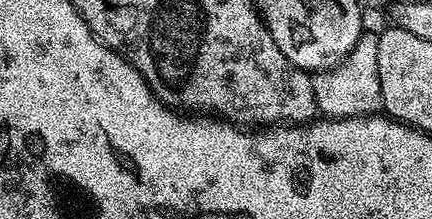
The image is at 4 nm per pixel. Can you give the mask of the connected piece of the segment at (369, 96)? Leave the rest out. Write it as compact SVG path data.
M363 33L353 52L341 65L329 71L321 71L313 77L314 99L321 115L333 120L374 116L383 111L379 65L376 59L378 47L378 37L375 33Z

